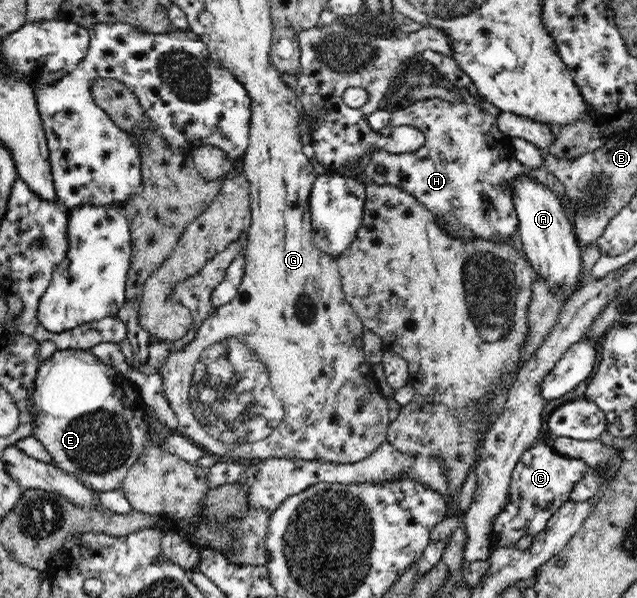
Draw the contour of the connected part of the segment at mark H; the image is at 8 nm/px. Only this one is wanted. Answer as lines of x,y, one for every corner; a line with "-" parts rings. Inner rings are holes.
439,98
424,99
403,110
393,111
388,124
379,131
382,135
388,135
397,125
414,125
423,132
425,146
407,154
375,149
362,168
362,178
408,192
430,210
432,216
436,216
440,228
460,240
482,238
496,244
512,242
519,224
513,202
513,180
519,176
530,176
537,184
552,190
571,219
581,206
589,212
599,206
595,193
585,195
580,205
571,203
565,185
554,174
521,163
515,156
512,139
499,130
495,115
477,109
471,101
455,105
-
378,166
384,167
384,173
376,171

